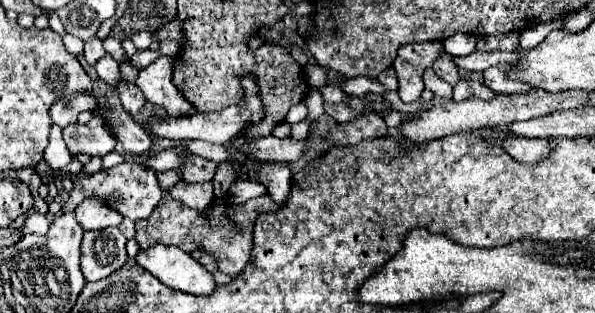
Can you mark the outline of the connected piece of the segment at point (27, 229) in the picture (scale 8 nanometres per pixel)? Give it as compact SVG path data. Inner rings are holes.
M30 214L24 224L24 234L46 234L50 230L50 222L44 214Z

